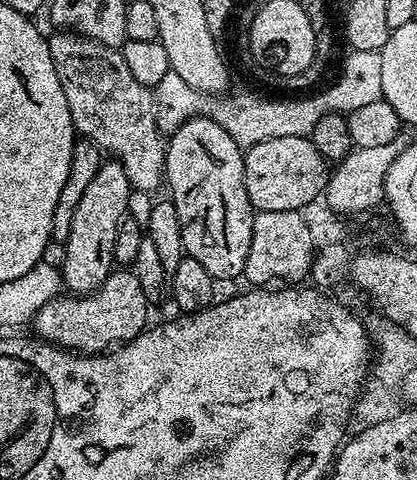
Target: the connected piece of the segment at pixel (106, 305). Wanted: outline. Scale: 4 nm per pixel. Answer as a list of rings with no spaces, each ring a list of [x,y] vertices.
[[[119,268],[92,293],[49,300],[49,304],[37,312],[33,327],[42,341],[61,346],[68,352],[102,354],[116,344],[131,341],[144,330],[149,322],[147,305],[149,299],[134,269]]]

